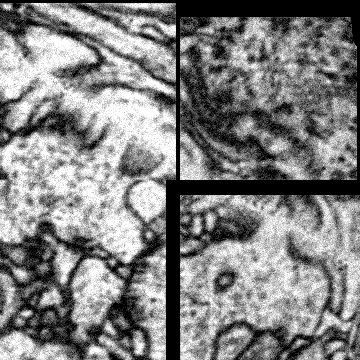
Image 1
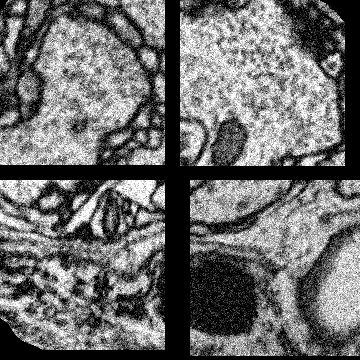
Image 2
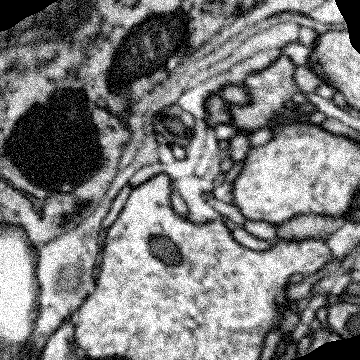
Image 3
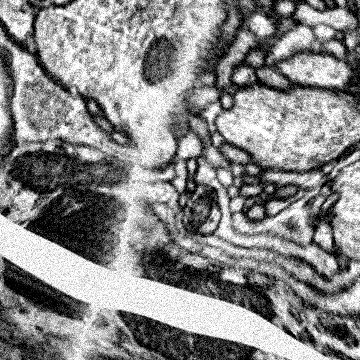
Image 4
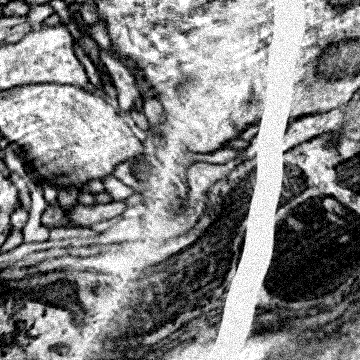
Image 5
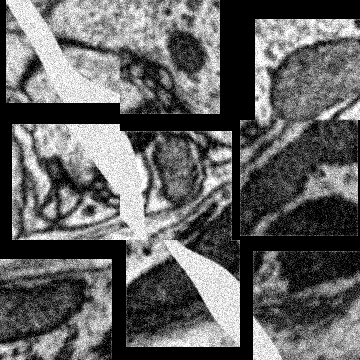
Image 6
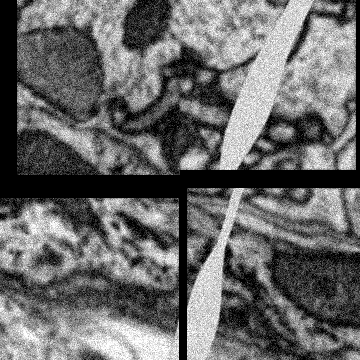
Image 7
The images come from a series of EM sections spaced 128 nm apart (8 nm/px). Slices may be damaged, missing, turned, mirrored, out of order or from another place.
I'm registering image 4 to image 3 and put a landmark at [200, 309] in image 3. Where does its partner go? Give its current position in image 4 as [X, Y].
[155, 9]

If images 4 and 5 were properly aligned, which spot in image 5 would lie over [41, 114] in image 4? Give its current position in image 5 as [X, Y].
[352, 126]

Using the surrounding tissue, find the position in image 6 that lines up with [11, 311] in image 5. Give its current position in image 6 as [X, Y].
[16, 336]

